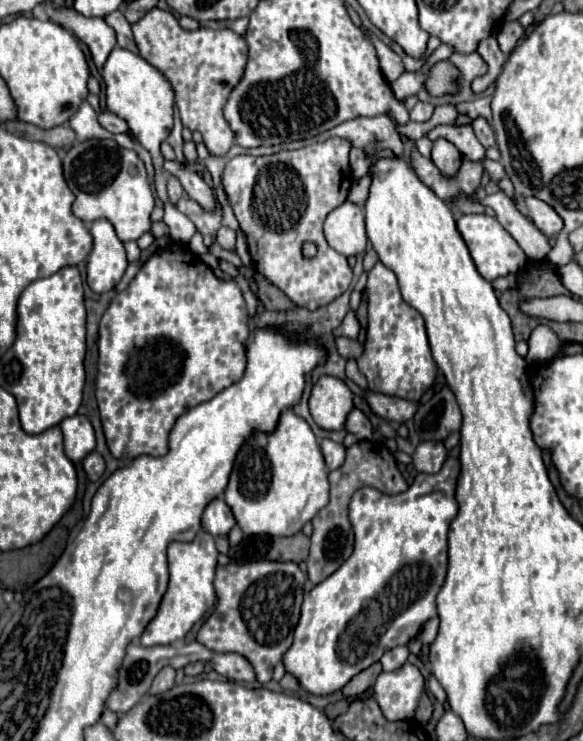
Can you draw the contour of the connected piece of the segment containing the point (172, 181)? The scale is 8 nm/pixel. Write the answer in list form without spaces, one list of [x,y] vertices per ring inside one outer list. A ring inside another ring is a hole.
[[[174,175],[168,177],[168,195],[170,195],[172,205],[176,205],[176,201],[182,197],[182,185],[180,185],[180,181]]]

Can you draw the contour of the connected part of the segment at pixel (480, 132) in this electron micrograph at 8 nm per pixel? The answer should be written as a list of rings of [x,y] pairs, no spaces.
[[[476,119],[476,121],[472,121],[472,127],[474,127],[474,133],[476,133],[478,141],[484,145],[484,149],[496,145],[494,131],[492,131],[492,127],[486,123],[486,119]]]

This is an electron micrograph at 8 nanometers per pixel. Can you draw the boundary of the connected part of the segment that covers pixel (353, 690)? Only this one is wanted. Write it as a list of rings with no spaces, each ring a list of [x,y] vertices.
[[[374,663],[374,665],[370,665],[370,667],[366,667],[364,671],[360,671],[358,675],[354,675],[354,677],[342,687],[342,695],[344,695],[344,697],[358,697],[358,695],[366,693],[366,691],[372,687],[372,683],[374,683],[374,679],[376,679],[376,675],[378,675],[380,671],[382,671],[380,663]]]

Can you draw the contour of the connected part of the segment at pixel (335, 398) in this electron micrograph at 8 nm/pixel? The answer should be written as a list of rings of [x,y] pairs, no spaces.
[[[322,375],[310,391],[308,401],[312,419],[316,425],[328,431],[344,429],[344,419],[348,411],[354,407],[352,391],[346,387],[342,379]]]

